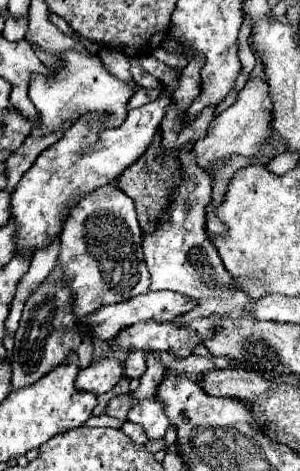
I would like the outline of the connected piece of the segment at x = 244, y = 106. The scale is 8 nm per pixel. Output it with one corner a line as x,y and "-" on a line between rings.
248,78
246,86
236,96
236,102
214,118
206,138
196,140
192,150
196,152
196,162
200,162
200,168
210,170
218,160
230,158
234,154
246,158
258,156
260,148
270,140
270,136
272,136
272,98
268,82
260,78

